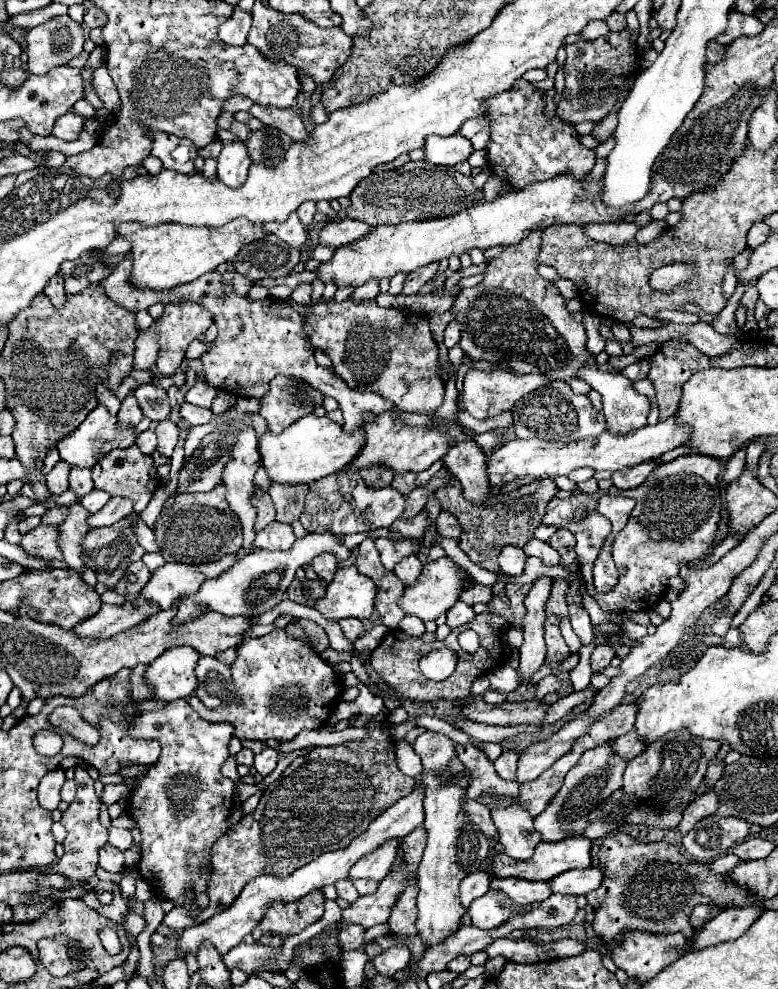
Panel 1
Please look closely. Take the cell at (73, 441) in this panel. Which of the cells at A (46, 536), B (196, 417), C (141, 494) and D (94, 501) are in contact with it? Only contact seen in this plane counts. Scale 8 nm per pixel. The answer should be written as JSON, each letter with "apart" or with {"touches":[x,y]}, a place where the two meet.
{"A":"apart","B":"apart","C":{"touches":[111,451]},"D":"apart"}

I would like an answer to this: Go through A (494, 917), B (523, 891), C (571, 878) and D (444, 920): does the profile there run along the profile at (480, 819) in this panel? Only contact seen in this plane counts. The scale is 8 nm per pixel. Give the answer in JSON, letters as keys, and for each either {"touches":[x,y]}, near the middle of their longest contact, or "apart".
{"A":"apart","B":"apart","C":"apart","D":{"touches":[472,821]}}

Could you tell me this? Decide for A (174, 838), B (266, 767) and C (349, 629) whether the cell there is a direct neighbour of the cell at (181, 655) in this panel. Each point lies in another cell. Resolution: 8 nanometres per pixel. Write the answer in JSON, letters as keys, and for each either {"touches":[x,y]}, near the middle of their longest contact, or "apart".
{"A":{"touches":[176,699]},"B":"apart","C":"apart"}

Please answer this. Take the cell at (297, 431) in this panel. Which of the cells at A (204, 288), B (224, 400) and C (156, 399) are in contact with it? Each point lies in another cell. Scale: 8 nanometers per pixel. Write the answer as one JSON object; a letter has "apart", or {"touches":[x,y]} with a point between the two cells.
{"A":{"touches":[350,428]},"B":"apart","C":"apart"}

